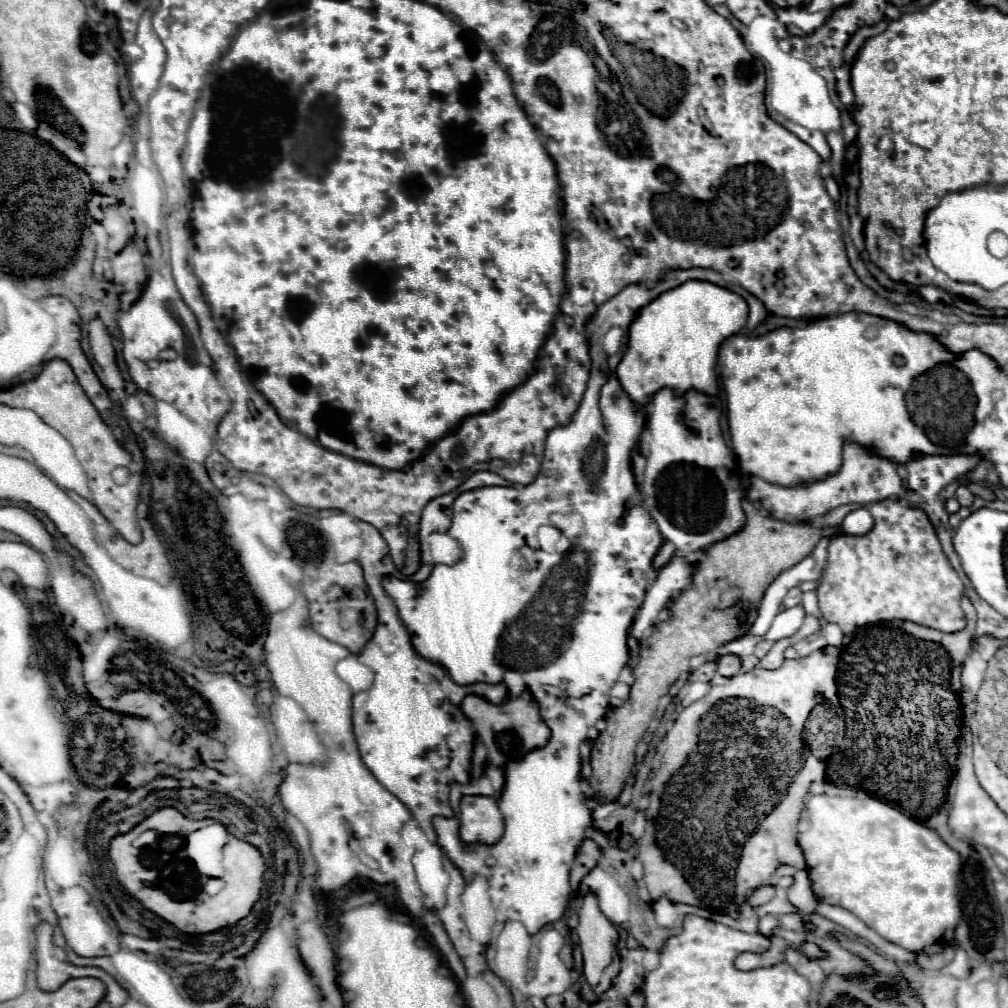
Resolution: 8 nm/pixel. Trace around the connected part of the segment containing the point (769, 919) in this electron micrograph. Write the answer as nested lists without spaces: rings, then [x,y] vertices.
[[[765,915],[765,917],[759,919],[759,933],[761,935],[771,937],[771,933],[773,933],[775,927],[777,927],[777,917],[773,917],[773,915]]]

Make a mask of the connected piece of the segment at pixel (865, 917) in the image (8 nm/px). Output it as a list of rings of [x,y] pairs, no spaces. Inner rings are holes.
[[[811,795],[807,801],[807,817],[811,827],[797,835],[797,843],[803,849],[807,873],[817,899],[855,913],[883,939],[913,953],[943,949],[953,941],[955,923],[959,921],[957,875],[961,855],[933,829],[875,797],[855,799],[839,795]]]

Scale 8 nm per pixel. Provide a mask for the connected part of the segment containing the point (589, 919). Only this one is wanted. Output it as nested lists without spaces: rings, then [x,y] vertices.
[[[593,893],[585,895],[585,903],[583,903],[581,911],[579,911],[577,935],[579,935],[581,953],[583,953],[583,975],[585,975],[587,983],[591,985],[593,993],[601,995],[601,993],[605,993],[613,985],[613,979],[621,971],[621,957],[617,953],[619,933],[613,927],[613,923],[601,913],[601,909],[597,905],[597,897]]]

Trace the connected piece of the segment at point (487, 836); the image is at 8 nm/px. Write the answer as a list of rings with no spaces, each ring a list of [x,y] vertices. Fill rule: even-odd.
[[[463,797],[459,819],[463,843],[495,845],[503,835],[503,815],[493,797]]]

